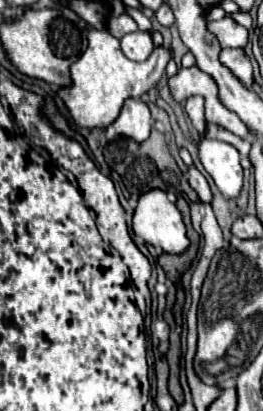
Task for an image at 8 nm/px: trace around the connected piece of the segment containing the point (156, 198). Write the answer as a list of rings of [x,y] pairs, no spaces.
[[[151,189],[139,197],[133,213],[133,231],[165,253],[177,255],[189,247],[181,213],[161,189]]]

